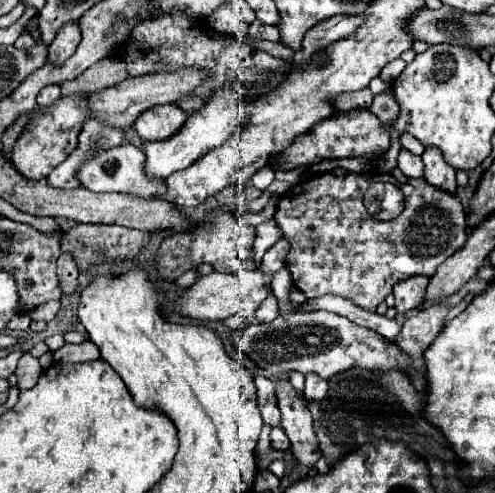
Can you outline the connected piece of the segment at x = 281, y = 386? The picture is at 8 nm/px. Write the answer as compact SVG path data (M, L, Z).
M280 379L276 383L276 397L278 397L278 409L282 413L282 429L286 431L290 443L292 443L292 455L302 465L314 465L318 461L318 455L314 451L318 449L318 439L312 425L312 415L308 411L308 401L304 401L304 395L292 389L288 379Z

